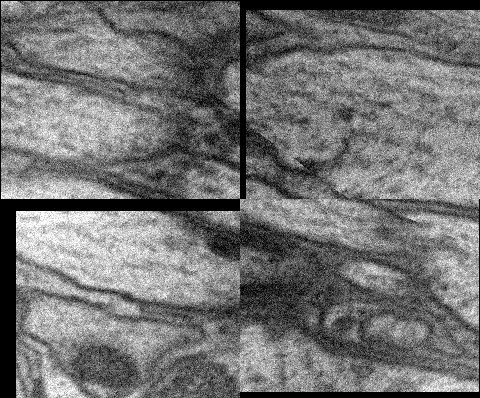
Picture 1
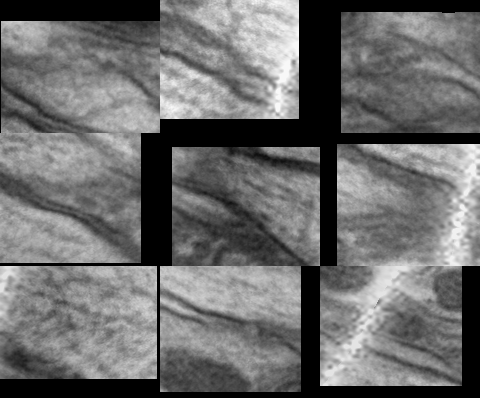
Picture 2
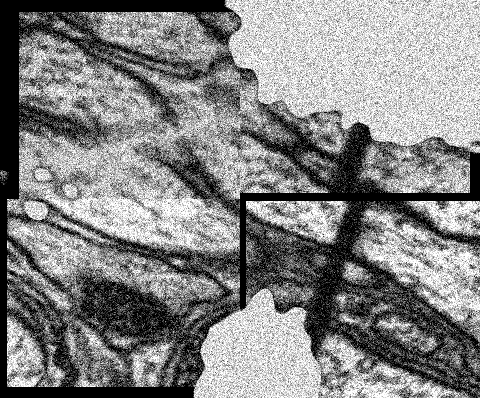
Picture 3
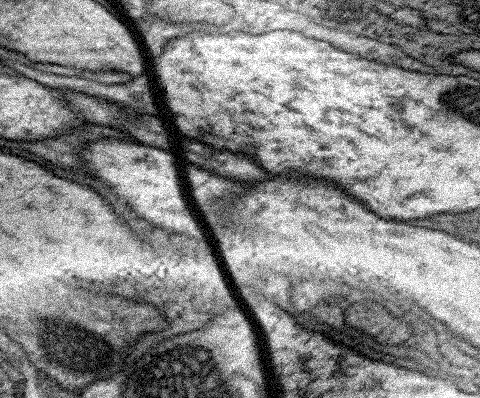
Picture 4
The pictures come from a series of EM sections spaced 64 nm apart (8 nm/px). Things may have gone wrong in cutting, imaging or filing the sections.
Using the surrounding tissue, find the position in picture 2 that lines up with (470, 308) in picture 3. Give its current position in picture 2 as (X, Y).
(306, 234)

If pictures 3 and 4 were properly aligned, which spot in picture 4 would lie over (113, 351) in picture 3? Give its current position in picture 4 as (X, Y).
(71, 396)

